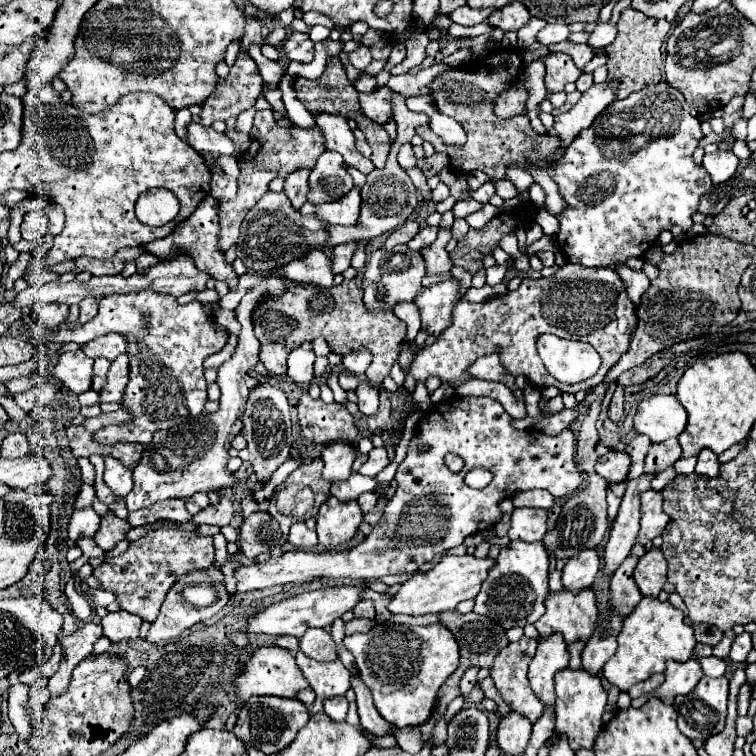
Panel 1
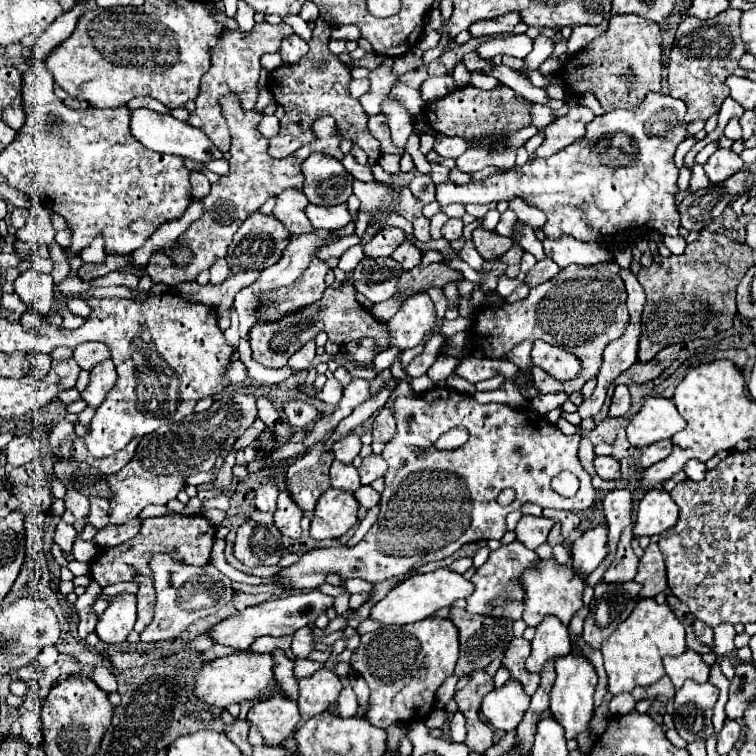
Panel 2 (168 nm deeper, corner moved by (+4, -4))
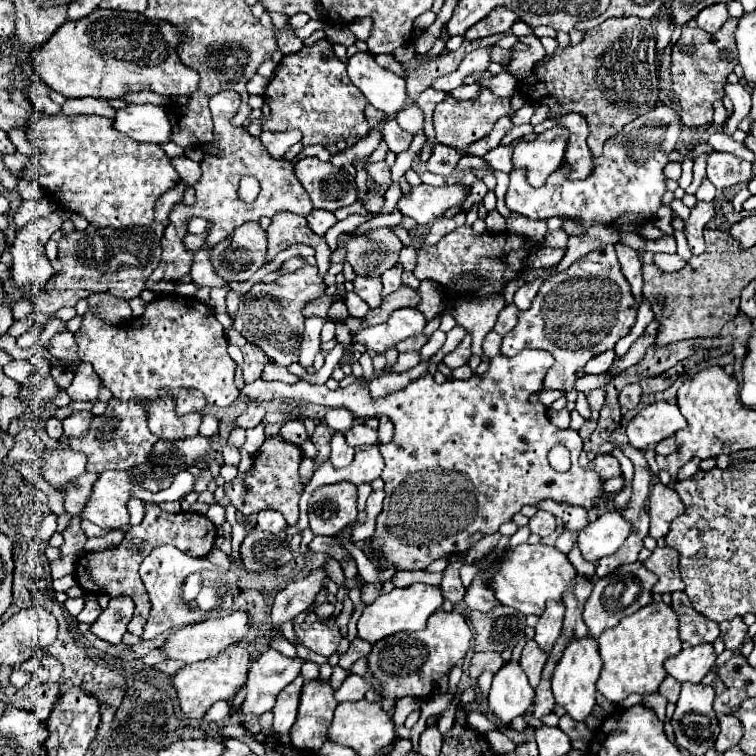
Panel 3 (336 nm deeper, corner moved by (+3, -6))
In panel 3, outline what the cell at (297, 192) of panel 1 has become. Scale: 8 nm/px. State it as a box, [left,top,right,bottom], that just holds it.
[267,210,331,276]

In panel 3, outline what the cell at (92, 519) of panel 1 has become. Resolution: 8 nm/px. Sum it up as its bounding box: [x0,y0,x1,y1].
[35,446,87,498]

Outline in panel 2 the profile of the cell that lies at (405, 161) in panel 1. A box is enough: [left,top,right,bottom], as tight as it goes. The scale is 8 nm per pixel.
[380,100,414,148]

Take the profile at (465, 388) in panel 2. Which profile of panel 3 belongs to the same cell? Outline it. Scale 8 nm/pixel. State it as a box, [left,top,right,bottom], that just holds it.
[443,332,472,370]

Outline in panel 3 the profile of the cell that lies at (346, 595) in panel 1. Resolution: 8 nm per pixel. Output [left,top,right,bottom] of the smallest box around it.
[163,612,251,664]

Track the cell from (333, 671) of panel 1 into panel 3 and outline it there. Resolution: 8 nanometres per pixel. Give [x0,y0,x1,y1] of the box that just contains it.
[291,680,337,752]

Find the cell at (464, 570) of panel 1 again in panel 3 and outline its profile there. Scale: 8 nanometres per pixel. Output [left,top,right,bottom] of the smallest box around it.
[357,584,443,642]

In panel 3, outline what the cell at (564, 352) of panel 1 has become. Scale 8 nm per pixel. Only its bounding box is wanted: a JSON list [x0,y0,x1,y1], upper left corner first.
[243,348,601,570]

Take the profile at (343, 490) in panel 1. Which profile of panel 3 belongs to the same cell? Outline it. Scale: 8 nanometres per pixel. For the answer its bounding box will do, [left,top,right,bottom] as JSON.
[329,434,355,468]

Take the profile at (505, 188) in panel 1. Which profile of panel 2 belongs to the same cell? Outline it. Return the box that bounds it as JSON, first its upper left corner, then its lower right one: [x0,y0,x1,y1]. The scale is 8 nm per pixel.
[508,198,546,228]

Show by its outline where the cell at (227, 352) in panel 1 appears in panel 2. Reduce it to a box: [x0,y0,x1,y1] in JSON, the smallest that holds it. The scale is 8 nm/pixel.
[224,311,240,351]

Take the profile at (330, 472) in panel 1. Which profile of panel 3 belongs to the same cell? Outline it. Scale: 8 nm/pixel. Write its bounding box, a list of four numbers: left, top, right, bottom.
[345,424,377,448]

